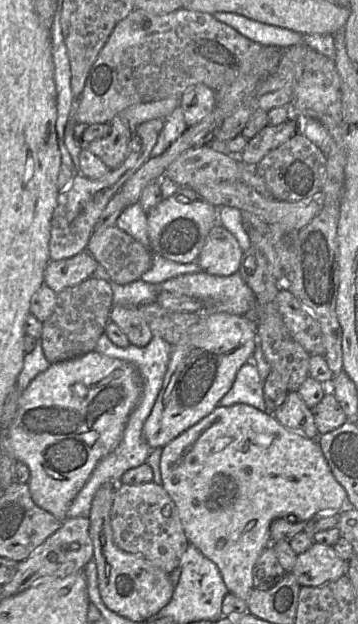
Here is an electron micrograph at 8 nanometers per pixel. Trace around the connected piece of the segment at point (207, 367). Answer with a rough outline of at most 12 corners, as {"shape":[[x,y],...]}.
{"shape":[[202,312],[172,346],[143,426],[163,448],[251,362],[257,325]]}

